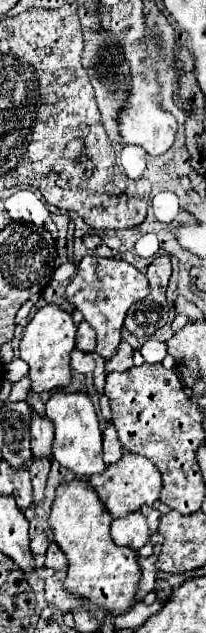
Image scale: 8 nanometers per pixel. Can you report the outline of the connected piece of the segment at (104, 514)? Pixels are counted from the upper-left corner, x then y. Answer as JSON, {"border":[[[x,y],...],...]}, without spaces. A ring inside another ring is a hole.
{"border":[[[71,480],[57,488],[57,498],[51,506],[49,524],[53,528],[55,542],[67,556],[69,570],[65,578],[65,592],[85,598],[99,606],[105,614],[127,614],[135,606],[135,596],[141,580],[141,566],[133,548],[117,546],[109,536],[111,516],[89,488],[85,480]]]}

